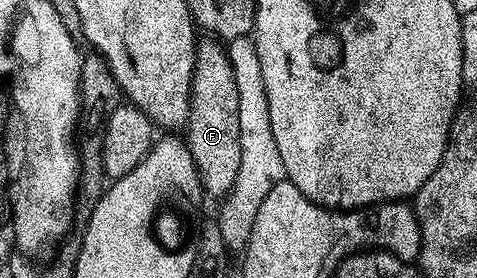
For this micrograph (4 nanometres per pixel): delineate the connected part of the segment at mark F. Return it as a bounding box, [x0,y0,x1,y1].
[186,41,242,200]

